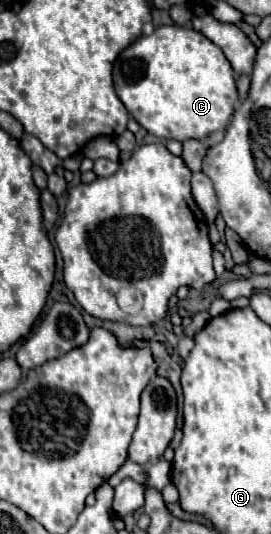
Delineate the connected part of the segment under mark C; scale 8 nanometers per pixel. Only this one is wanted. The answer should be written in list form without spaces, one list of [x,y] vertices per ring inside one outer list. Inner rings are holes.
[[[165,25],[155,29],[151,35],[141,35],[125,51],[121,51],[113,67],[113,87],[141,127],[145,127],[155,137],[177,141],[205,139],[213,131],[225,131],[237,105],[233,69],[223,51],[203,33],[179,25]]]

